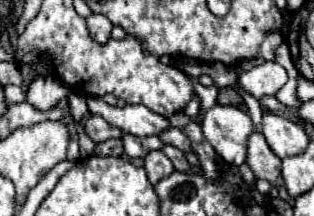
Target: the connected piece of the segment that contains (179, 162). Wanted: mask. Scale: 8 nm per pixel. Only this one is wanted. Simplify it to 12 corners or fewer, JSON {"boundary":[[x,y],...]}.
{"boundary":[[164,146],[162,152],[170,158],[176,170],[190,172],[184,152],[174,146]]}

